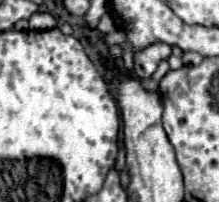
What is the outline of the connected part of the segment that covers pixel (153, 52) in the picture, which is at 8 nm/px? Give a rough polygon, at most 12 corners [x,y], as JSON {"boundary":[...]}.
{"boundary":[[167,43],[135,51],[133,71],[147,81],[159,61],[171,55]]}

